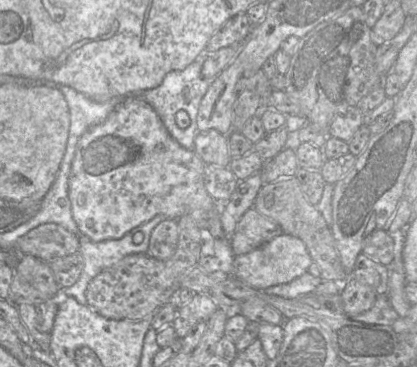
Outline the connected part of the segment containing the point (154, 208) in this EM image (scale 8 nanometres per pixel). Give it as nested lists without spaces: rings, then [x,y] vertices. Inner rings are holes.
[[[139,97],[127,98],[78,141],[69,177],[73,217],[81,233],[100,242],[122,238],[157,215],[177,220],[194,210],[214,212],[205,230],[198,266],[232,274],[236,255],[223,231],[215,200],[205,188],[205,165],[193,150],[183,148],[169,135],[151,105]]]

